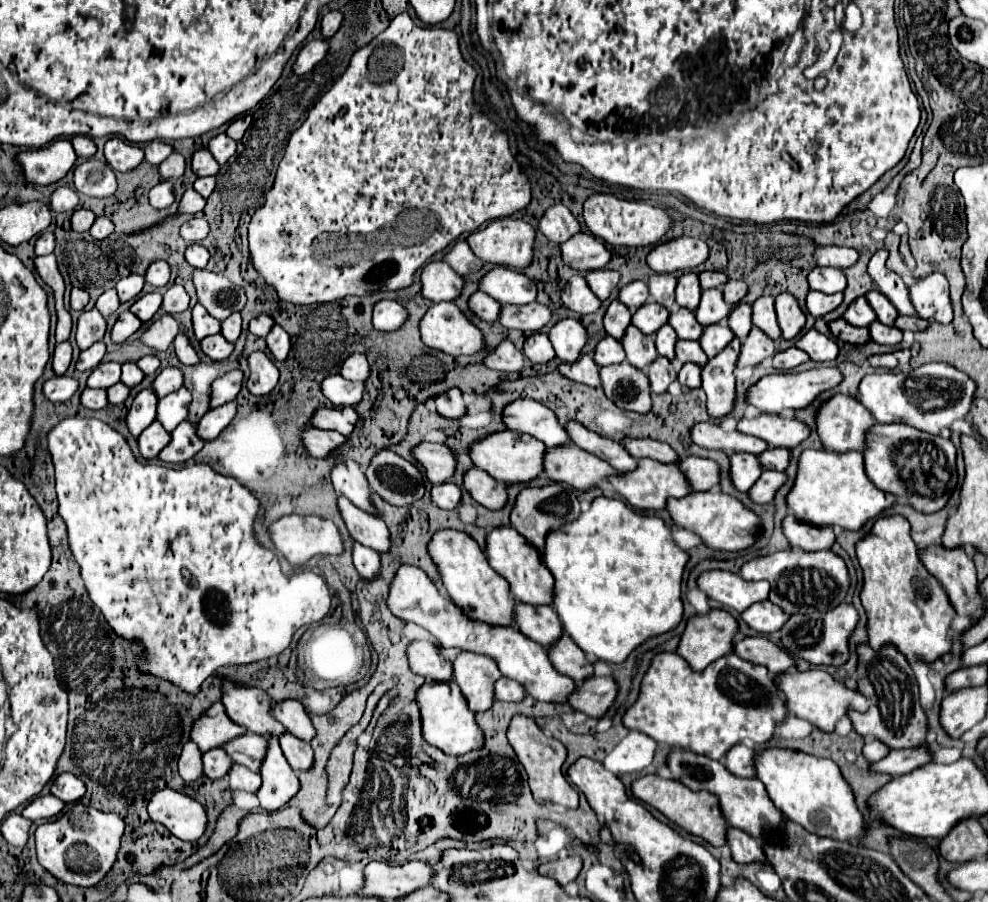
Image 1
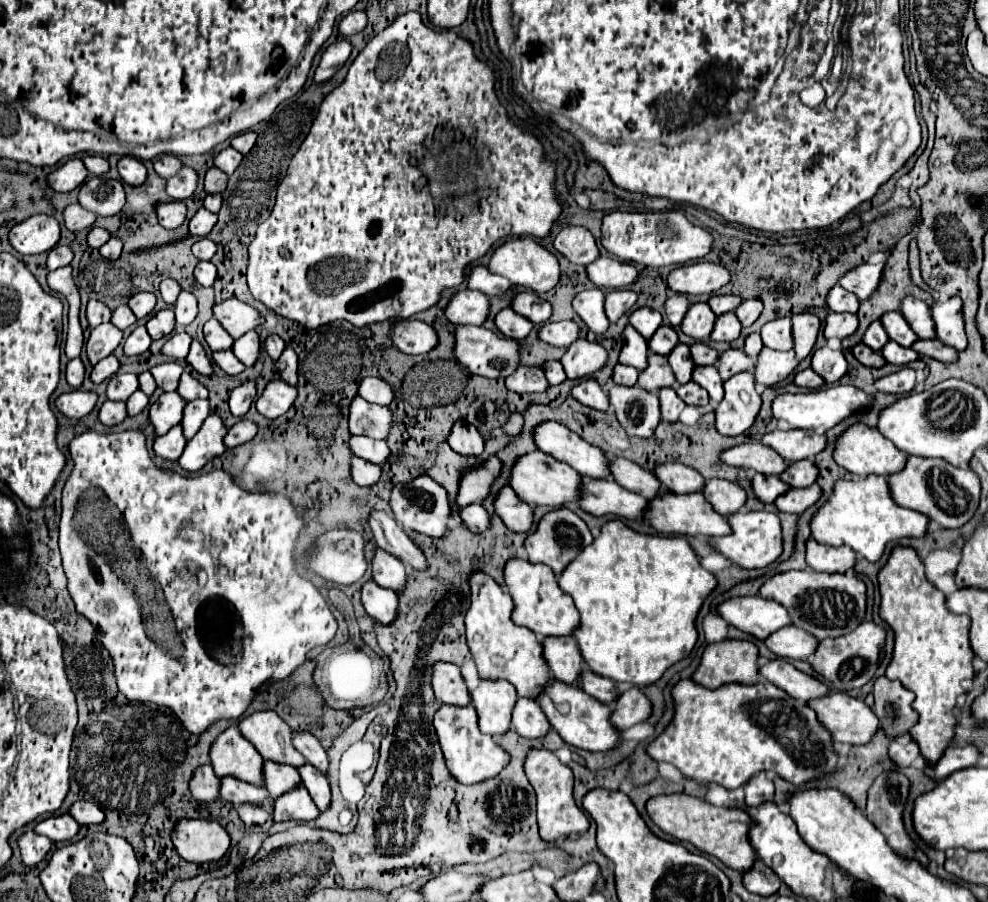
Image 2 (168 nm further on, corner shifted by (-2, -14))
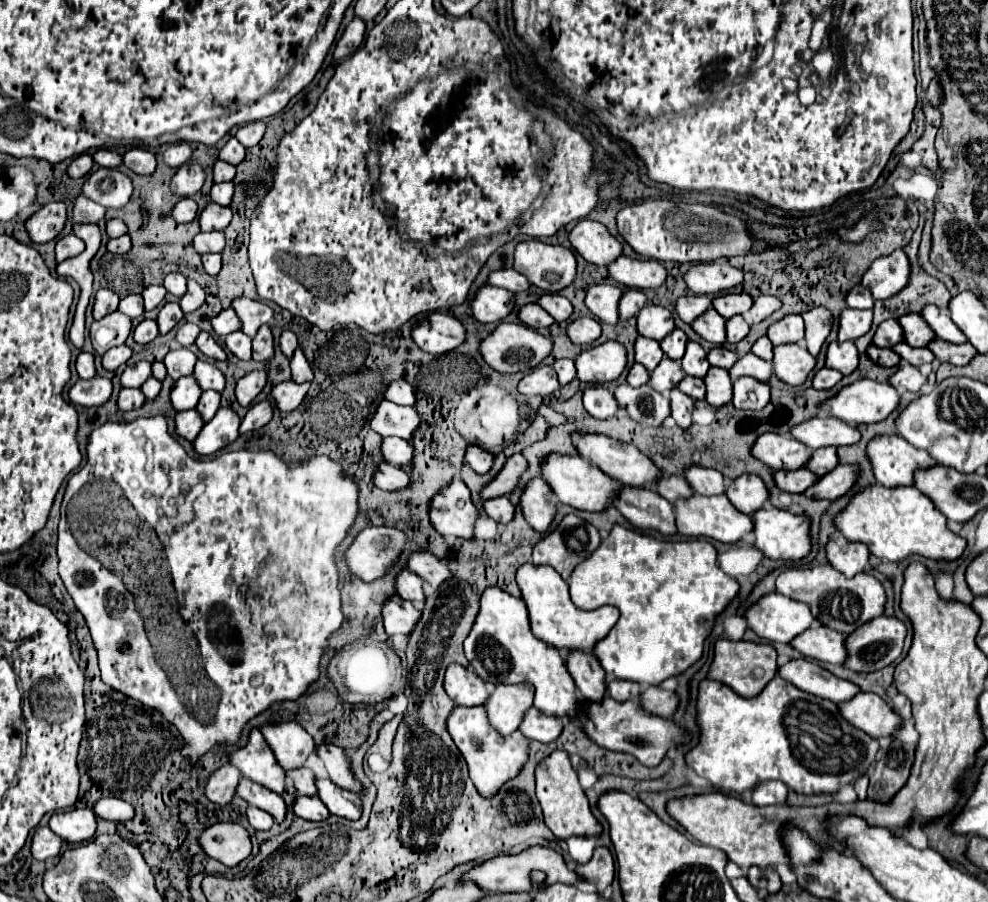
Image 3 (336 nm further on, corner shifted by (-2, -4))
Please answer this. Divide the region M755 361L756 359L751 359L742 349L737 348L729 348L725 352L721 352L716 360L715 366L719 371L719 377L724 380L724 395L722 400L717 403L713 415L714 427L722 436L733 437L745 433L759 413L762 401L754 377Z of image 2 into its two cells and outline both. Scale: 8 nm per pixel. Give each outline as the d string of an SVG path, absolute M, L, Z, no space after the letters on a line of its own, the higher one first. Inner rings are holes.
M729 348L721 352L715 366L722 380L731 378L734 374L743 371L754 371L756 359L751 359L742 349Z
M754 371L738 372L724 381L724 395L713 412L714 427L722 436L739 436L751 427L760 406Z

